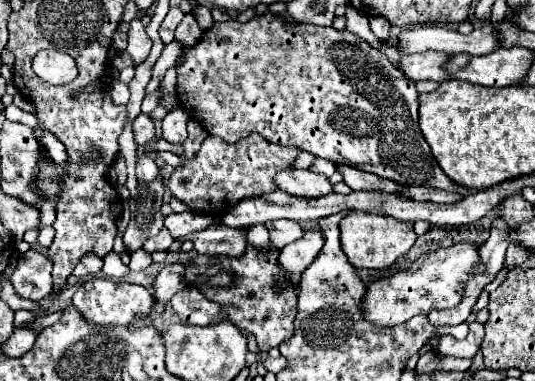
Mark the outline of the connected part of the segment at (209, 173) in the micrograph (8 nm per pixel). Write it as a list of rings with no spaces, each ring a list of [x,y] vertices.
[[[258,133],[244,137],[236,145],[220,141],[220,137],[208,135],[196,153],[194,159],[182,159],[184,163],[174,169],[168,189],[178,197],[186,207],[196,213],[212,213],[212,207],[232,207],[244,197],[272,193],[276,187],[274,175],[286,169],[292,169],[300,149],[286,145],[272,145],[264,141]]]

